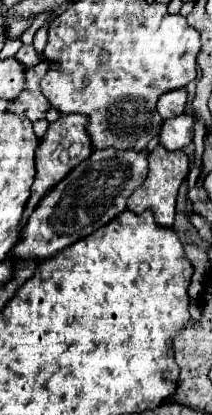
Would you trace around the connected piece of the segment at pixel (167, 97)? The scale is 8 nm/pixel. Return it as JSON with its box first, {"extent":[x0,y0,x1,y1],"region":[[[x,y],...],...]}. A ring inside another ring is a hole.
{"extent":[158,89,188,119],"region":[[[176,89],[170,93],[164,93],[158,101],[158,113],[162,119],[170,119],[176,115],[182,115],[188,103],[188,91],[186,89]]]}

